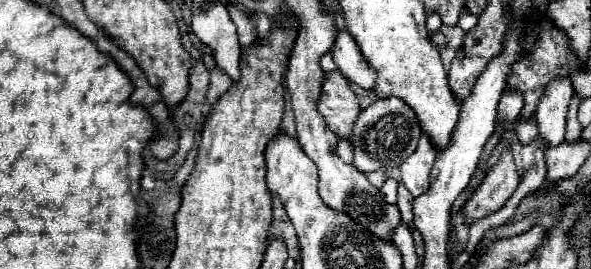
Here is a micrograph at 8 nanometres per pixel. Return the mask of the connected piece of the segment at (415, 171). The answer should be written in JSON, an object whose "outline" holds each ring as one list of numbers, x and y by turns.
{"outline":[[427,134,421,136,417,150,401,164,401,174,403,174,403,184,413,196,423,194,429,186,429,172,433,166,433,160,437,156,437,150]]}

